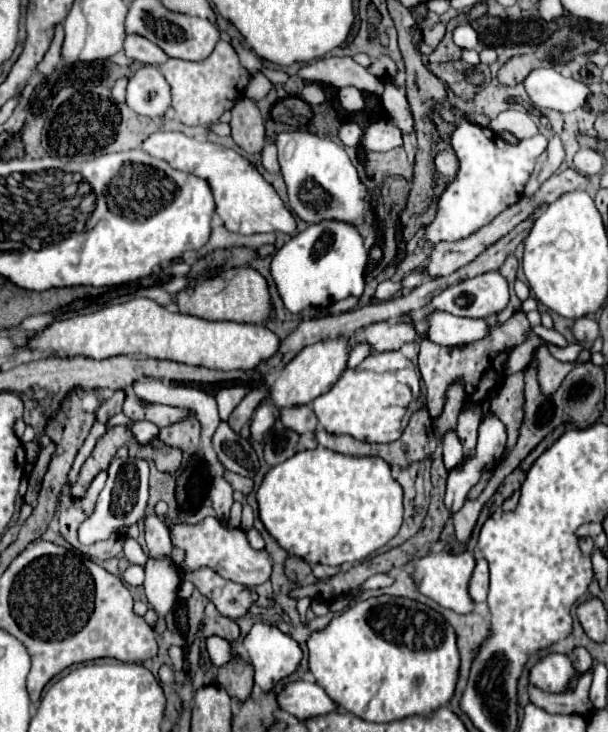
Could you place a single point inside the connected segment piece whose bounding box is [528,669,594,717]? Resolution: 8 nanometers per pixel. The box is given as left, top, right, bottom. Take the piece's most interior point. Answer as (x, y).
(576, 702)

